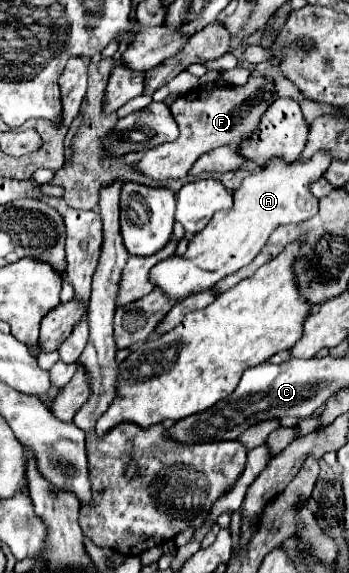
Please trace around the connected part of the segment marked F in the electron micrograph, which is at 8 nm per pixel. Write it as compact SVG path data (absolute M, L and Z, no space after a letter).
M251 75L243 87L219 87L213 91L197 89L189 95L177 97L171 105L171 115L179 125L179 137L171 143L157 145L143 153L143 157L133 165L133 169L149 179L167 181L185 177L189 167L207 151L221 145L239 145L251 131L259 125L261 115L277 99L273 81L267 81L261 75Z

